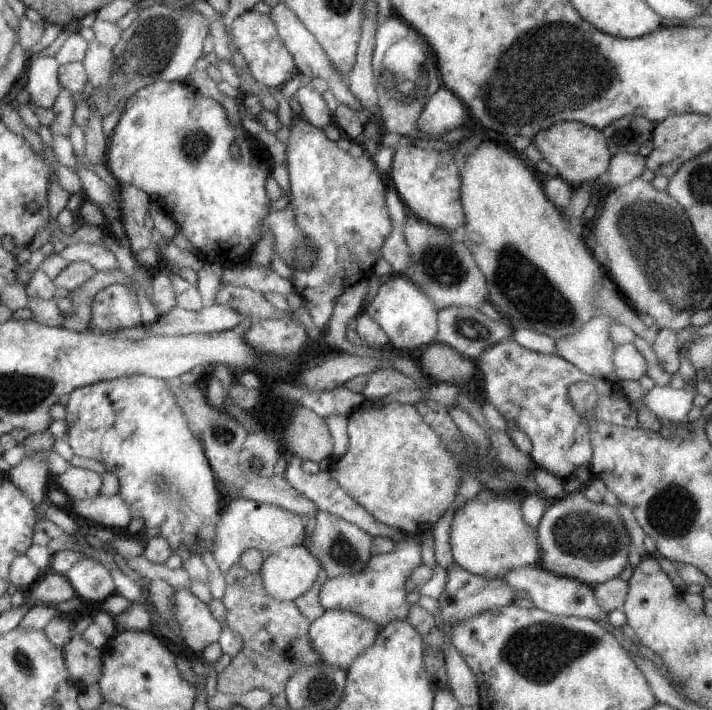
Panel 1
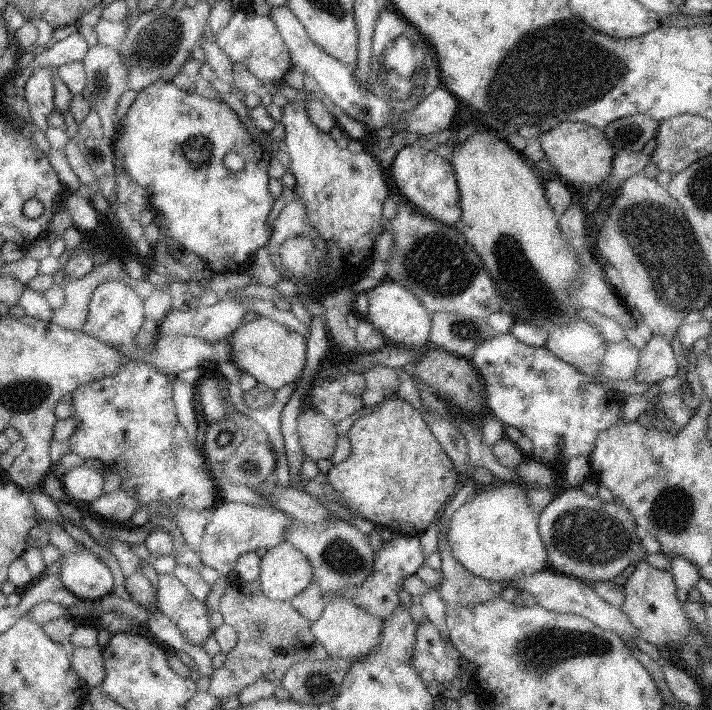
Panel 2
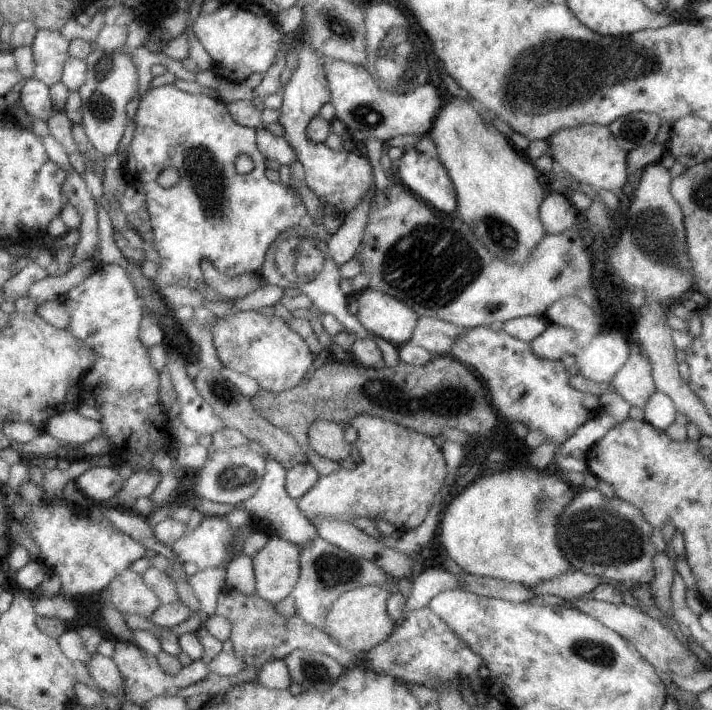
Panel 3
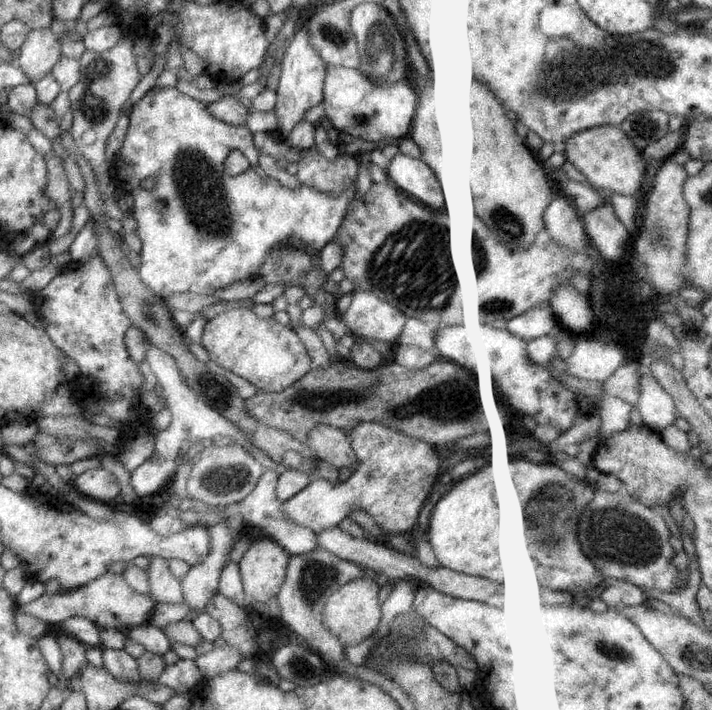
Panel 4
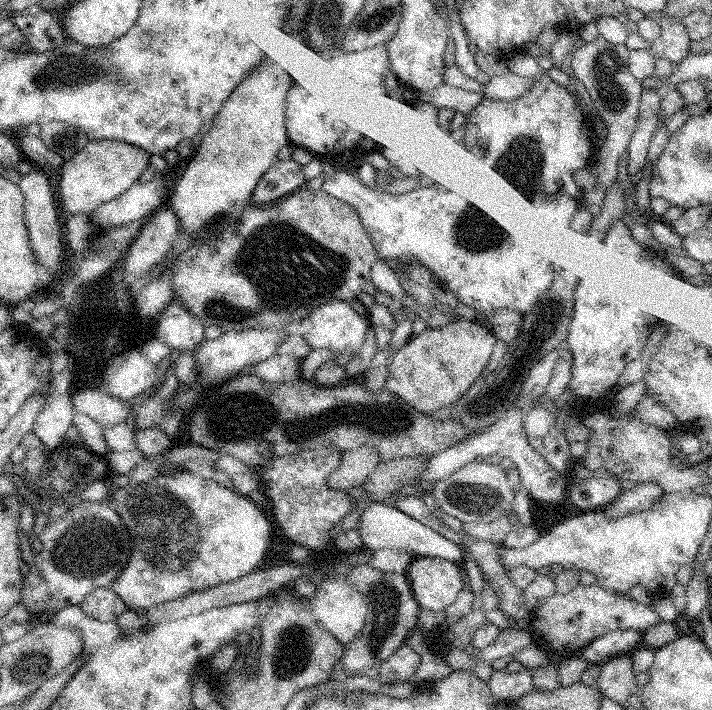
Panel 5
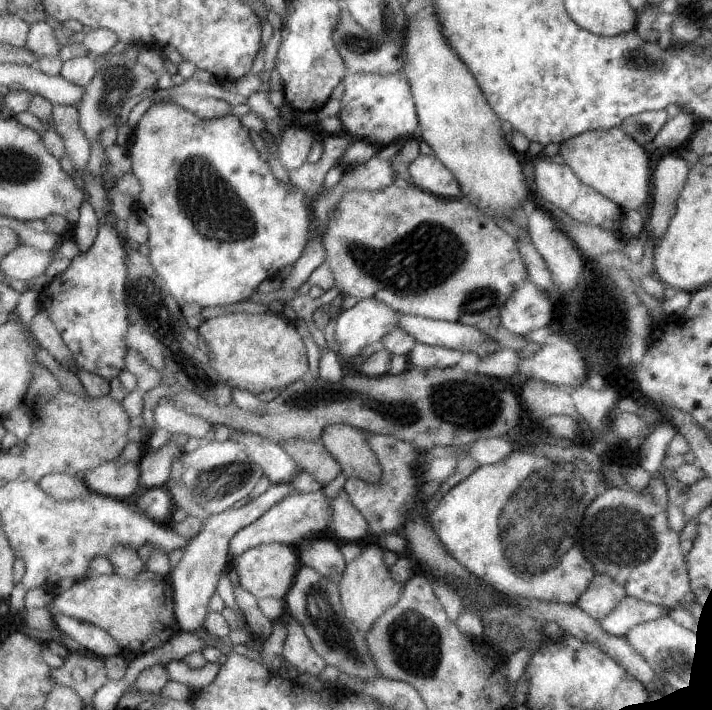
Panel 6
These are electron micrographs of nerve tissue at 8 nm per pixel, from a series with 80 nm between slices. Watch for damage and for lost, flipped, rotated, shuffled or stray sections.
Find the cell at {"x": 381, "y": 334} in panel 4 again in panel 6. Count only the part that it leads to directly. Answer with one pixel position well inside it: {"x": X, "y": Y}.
{"x": 367, "y": 323}

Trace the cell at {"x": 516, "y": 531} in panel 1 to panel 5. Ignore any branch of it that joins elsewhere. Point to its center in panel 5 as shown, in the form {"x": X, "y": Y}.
{"x": 192, "y": 534}

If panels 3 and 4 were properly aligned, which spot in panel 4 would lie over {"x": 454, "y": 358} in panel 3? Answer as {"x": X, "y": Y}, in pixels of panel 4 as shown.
{"x": 449, "y": 358}

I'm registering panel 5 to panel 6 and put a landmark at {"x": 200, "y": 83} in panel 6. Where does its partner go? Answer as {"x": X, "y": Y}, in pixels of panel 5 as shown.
{"x": 524, "y": 64}

